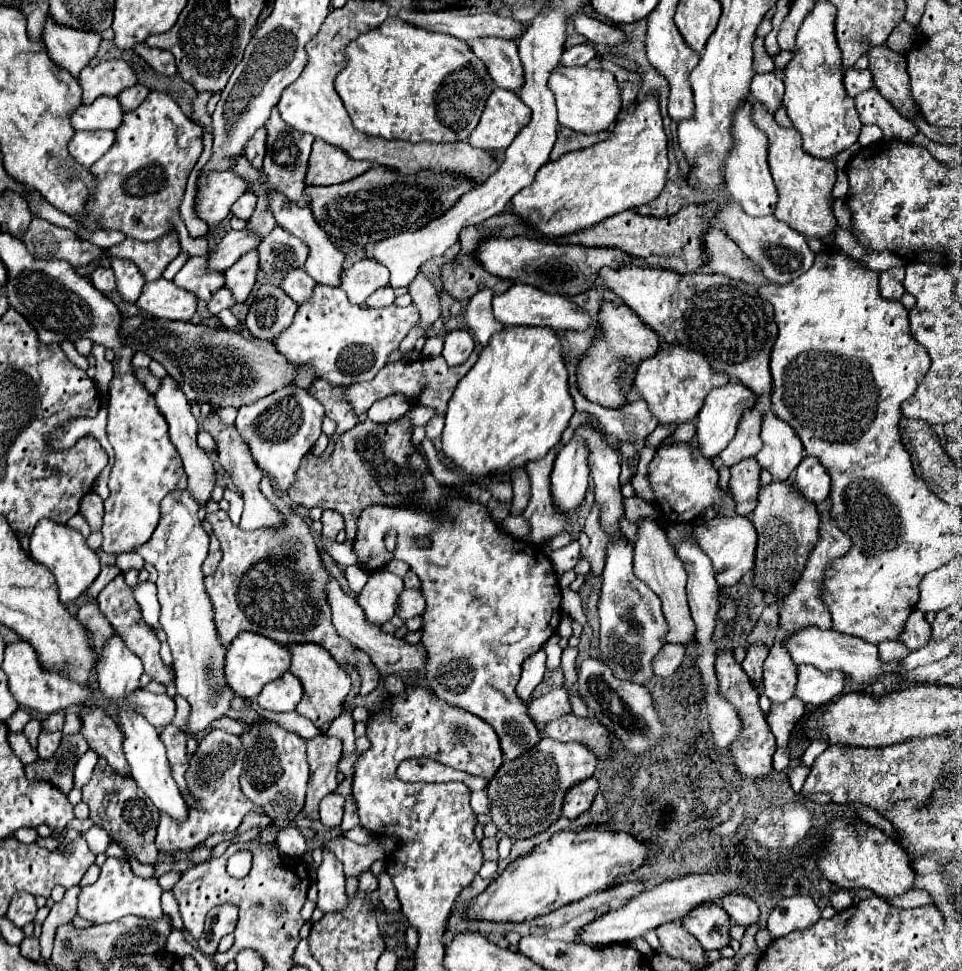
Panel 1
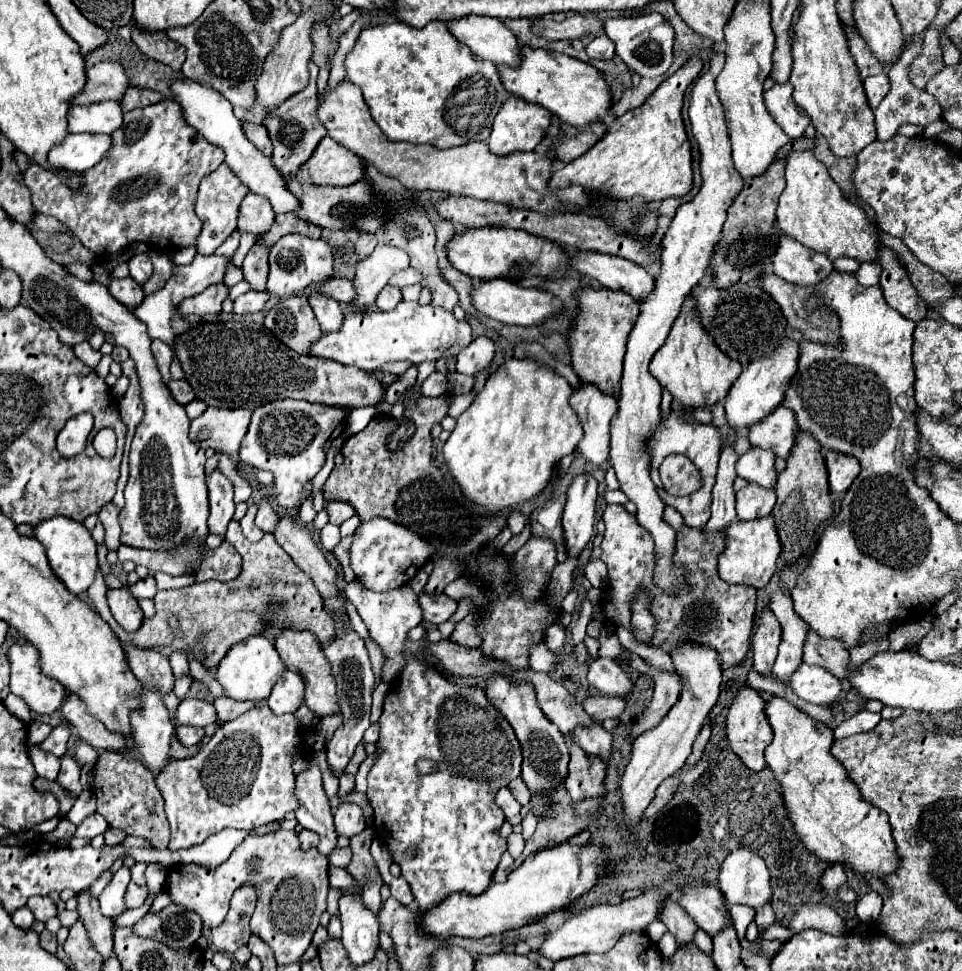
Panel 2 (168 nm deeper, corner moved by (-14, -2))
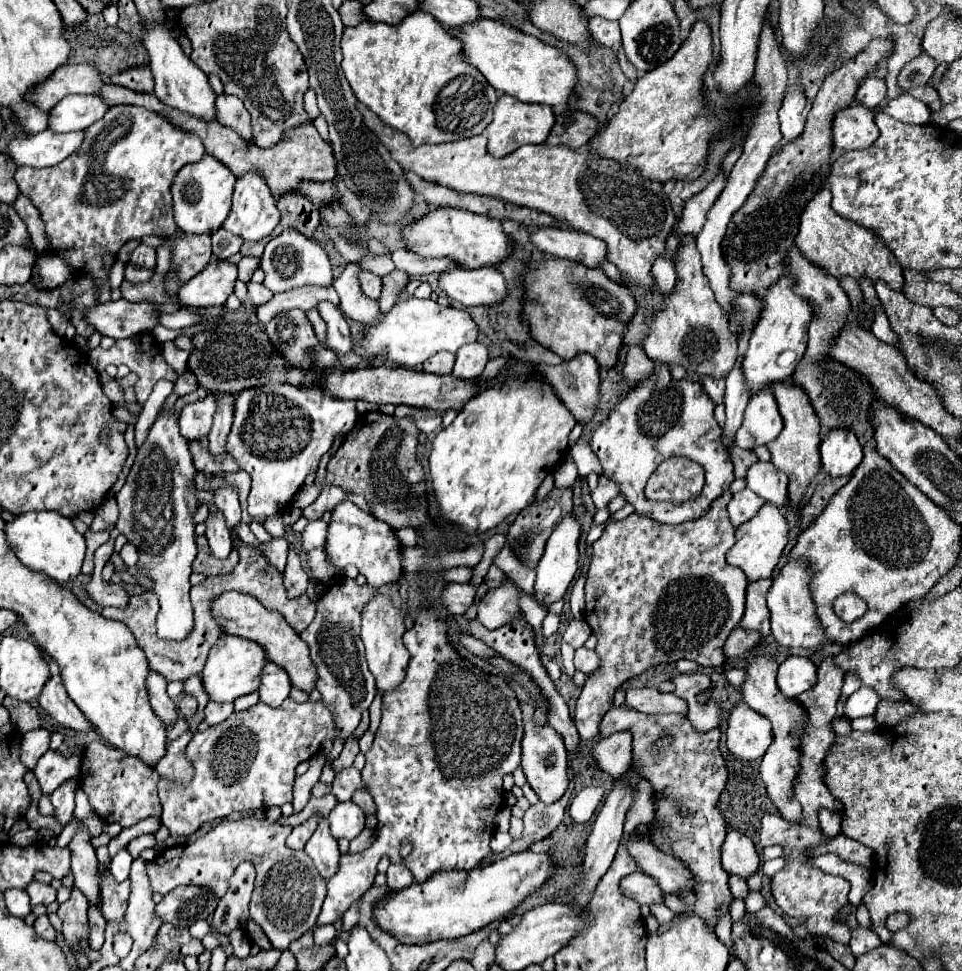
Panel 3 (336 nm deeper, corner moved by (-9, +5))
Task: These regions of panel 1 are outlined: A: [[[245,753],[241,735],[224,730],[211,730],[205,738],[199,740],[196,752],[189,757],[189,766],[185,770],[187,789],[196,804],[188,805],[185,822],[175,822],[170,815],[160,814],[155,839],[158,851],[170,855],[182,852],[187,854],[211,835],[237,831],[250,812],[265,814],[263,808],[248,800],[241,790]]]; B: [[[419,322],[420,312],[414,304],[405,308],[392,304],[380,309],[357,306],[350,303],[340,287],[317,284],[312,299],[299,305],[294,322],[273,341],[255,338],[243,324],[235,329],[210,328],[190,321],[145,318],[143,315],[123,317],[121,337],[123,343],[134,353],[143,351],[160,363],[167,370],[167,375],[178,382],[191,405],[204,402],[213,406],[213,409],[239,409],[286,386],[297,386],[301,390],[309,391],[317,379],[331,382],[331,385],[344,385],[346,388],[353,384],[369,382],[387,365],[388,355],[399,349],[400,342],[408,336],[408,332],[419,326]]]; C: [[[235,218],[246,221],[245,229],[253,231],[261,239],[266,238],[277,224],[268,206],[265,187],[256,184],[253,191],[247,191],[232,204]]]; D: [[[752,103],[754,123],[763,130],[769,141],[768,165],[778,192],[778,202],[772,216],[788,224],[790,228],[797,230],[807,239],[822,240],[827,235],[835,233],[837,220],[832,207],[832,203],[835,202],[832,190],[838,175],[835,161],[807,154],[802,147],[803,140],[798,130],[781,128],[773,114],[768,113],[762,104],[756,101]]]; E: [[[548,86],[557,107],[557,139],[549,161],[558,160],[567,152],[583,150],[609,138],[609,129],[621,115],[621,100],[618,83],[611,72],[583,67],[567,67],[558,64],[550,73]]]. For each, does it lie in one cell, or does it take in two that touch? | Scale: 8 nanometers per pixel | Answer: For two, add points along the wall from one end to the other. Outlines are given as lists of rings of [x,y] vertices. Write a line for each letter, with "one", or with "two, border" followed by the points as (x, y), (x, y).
A: one
B: two, border (273, 341), (272, 345), (274, 348), (288, 361), (296, 367), (307, 366), (317, 378)
C: two, border (253, 191), (256, 203), (247, 221)
D: one
E: two, border (559, 126), (564, 125), (582, 133), (608, 131)

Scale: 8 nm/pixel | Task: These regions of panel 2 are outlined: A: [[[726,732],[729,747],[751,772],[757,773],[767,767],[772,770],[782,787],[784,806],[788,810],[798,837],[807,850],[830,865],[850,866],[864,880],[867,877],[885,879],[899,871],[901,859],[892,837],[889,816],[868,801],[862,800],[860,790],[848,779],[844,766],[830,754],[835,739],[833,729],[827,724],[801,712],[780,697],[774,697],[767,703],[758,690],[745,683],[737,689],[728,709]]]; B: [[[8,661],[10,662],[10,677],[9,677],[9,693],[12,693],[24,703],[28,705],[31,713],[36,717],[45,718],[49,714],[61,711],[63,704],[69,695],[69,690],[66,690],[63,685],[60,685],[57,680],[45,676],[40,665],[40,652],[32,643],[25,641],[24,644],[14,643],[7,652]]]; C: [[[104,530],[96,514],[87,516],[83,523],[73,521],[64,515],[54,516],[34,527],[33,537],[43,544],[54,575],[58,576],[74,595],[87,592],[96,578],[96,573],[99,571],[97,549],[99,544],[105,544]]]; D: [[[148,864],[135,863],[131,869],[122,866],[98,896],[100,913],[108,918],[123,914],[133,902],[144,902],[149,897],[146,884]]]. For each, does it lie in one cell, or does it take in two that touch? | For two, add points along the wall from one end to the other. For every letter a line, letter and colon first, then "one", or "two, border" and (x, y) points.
A: two, border (766, 702), (765, 715), (773, 731), (773, 737), (764, 751), (768, 766)
B: one
C: two, border (83, 522), (91, 537), (98, 544)
D: two, border (131, 869), (130, 879), (124, 895), (124, 899), (129, 904)

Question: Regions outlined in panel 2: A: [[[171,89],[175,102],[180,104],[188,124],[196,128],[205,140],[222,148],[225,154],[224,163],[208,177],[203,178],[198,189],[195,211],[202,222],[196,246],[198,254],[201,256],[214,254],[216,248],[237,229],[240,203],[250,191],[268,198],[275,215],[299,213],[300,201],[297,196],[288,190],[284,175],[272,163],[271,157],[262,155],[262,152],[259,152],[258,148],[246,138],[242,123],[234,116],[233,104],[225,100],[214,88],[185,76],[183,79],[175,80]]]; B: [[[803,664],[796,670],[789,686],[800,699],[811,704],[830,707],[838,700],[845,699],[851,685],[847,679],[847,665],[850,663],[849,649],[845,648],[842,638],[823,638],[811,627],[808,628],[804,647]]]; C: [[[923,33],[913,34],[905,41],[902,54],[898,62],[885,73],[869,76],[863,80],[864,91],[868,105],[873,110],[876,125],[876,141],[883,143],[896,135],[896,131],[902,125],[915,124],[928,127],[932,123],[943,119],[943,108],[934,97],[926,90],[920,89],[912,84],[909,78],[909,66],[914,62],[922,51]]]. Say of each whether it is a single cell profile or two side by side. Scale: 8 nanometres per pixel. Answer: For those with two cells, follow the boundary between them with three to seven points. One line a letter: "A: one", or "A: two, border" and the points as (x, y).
A: two, border (225, 162), (227, 167), (250, 190)
B: two, border (803, 663), (819, 665), (837, 676), (842, 681), (839, 699)
C: two, border (886, 72), (890, 87), (873, 110)

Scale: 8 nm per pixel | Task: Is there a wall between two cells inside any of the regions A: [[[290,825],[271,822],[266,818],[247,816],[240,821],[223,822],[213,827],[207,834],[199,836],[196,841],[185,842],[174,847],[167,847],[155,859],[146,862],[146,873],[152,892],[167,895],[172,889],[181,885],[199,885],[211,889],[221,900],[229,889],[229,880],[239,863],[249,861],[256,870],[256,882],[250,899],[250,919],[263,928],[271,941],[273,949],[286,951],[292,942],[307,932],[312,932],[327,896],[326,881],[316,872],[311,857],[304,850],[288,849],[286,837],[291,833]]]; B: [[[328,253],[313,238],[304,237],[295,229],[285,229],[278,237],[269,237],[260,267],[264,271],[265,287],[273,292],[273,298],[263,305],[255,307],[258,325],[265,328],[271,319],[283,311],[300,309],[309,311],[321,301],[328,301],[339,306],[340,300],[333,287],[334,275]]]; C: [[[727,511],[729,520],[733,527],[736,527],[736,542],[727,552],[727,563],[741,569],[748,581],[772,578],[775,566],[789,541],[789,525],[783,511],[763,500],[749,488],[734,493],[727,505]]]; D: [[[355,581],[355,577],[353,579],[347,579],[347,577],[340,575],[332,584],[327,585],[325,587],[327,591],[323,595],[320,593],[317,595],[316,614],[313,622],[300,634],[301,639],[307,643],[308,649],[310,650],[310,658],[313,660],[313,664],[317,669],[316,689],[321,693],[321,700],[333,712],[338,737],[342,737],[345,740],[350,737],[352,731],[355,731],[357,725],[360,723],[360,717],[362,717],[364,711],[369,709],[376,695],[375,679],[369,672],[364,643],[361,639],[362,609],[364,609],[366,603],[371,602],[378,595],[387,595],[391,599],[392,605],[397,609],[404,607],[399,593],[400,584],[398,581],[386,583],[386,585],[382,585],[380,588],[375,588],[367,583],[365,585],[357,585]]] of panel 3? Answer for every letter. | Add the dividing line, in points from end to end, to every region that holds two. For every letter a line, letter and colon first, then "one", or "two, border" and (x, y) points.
A: one
B: two, border (332, 286), (304, 285), (274, 294)
C: two, border (766, 502), (754, 515), (736, 528)
D: one

